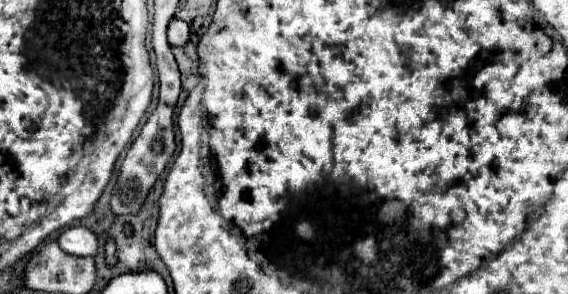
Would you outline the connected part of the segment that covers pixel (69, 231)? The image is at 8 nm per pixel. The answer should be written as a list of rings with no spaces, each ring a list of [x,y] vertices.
[[[69,226],[59,238],[59,246],[71,256],[95,256],[97,252],[97,236],[87,226]]]

